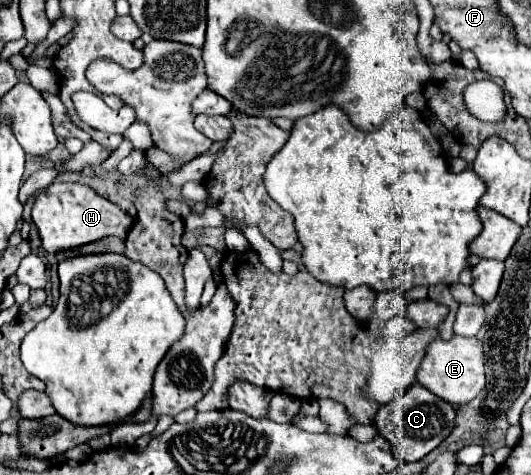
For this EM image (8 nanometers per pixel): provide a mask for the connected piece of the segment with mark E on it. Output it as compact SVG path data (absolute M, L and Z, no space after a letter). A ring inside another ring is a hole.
M453 335L449 341L445 339L435 339L429 345L429 351L419 365L417 371L417 381L427 387L431 393L437 397L443 397L443 401L451 403L453 407L461 407L467 401L475 399L483 387L485 387L485 351L483 351L483 341L477 337L463 337L463 335Z

